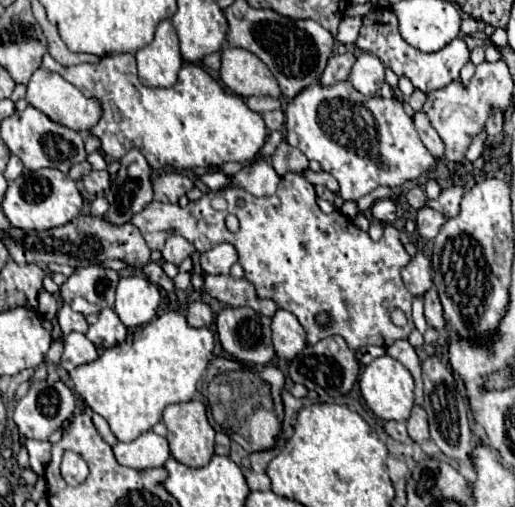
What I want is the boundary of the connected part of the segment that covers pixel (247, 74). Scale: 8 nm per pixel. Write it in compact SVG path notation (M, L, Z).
M224 47L220 59L222 83L240 97L272 95L280 97L280 87L270 69L242 47Z

